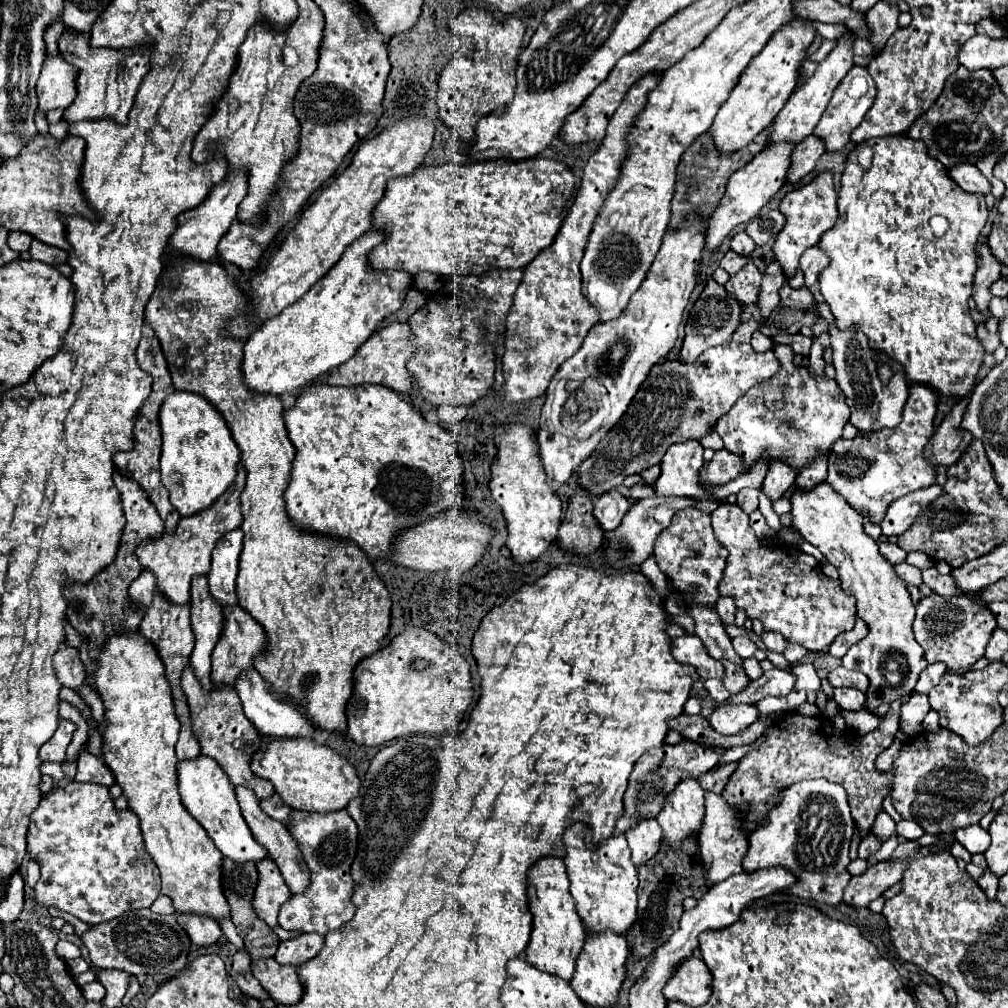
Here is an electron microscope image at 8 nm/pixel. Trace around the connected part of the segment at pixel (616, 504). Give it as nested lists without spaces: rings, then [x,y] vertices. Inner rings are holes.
[[[611,490],[593,500],[593,516],[597,518],[597,522],[601,522],[601,528],[605,532],[617,528],[627,510],[629,502],[617,490]]]

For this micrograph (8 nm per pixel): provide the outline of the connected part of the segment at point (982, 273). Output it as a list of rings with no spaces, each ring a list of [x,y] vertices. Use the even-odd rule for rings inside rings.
[[[979,238],[977,242],[977,270],[975,270],[975,280],[973,280],[973,300],[977,302],[977,310],[985,310],[989,308],[991,302],[991,294],[989,294],[989,286],[1001,278],[1001,264],[997,262],[997,258],[993,258],[987,238]]]

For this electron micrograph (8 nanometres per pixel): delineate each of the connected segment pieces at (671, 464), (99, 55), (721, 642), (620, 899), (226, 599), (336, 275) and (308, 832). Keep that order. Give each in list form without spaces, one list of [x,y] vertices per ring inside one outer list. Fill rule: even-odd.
[[[697,440],[669,446],[661,460],[661,476],[657,478],[657,490],[665,490],[665,496],[709,498],[697,482],[697,472],[703,466],[703,446]]]
[[[73,30],[73,34],[61,34],[59,40],[61,56],[77,68],[77,98],[63,112],[63,120],[73,124],[81,120],[113,120],[117,124],[127,122],[127,114],[133,106],[139,82],[151,70],[151,48],[139,46],[129,50],[111,50],[111,48],[93,48],[89,44],[89,34]]]
[[[693,600],[689,602],[689,614],[695,620],[695,634],[701,638],[705,648],[709,650],[709,656],[715,660],[731,660],[733,664],[741,666],[743,660],[737,656],[737,652],[731,646],[731,638],[727,636],[721,618],[713,608],[699,608]]]
[[[573,824],[565,834],[565,868],[569,876],[569,892],[575,900],[577,914],[581,916],[587,934],[611,930],[625,936],[637,920],[637,868],[631,862],[631,850],[625,836],[611,836],[599,846],[593,846],[589,826]]]
[[[243,530],[227,532],[213,550],[213,562],[209,578],[209,588],[213,598],[221,606],[235,606],[237,594],[235,594],[235,578],[239,572],[239,556],[243,550]]]
[[[371,228],[369,232],[365,232],[343,252],[341,260],[321,278],[321,282],[311,286],[311,290],[303,298],[285,308],[281,314],[269,318],[259,330],[255,330],[249,336],[249,340],[245,342],[245,360],[243,360],[243,376],[249,390],[281,396],[283,392],[291,392],[313,382],[317,376],[347,362],[357,352],[357,348],[365,344],[367,338],[377,330],[381,320],[387,318],[389,314],[395,314],[401,308],[413,280],[403,270],[381,272],[369,266],[369,254],[381,242],[385,242],[383,230]]]
[[[293,810],[287,822],[287,830],[297,840],[303,852],[303,860],[311,870],[311,882],[305,892],[293,894],[285,902],[285,906],[281,906],[279,924],[285,930],[317,934],[327,934],[331,930],[341,928],[355,914],[355,906],[351,902],[355,886],[351,878],[351,864],[357,852],[357,824],[347,814],[347,810],[327,814]]]

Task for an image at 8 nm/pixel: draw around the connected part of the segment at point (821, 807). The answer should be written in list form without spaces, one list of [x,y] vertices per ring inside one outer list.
[[[825,778],[797,782],[781,794],[783,800],[769,810],[767,824],[759,826],[749,836],[749,850],[743,858],[743,870],[755,872],[769,866],[785,866],[801,878],[797,886],[791,886],[791,896],[837,906],[851,878],[847,866],[851,862],[849,844],[855,824],[849,812],[847,794],[843,786],[831,784]]]

